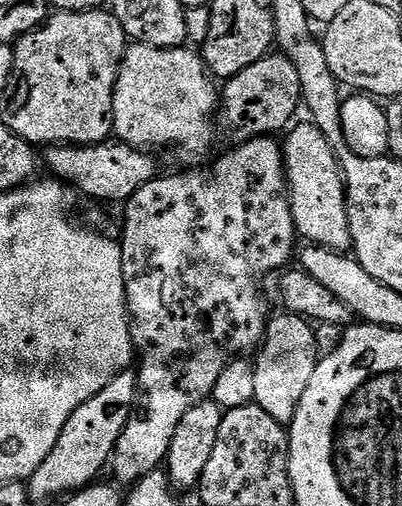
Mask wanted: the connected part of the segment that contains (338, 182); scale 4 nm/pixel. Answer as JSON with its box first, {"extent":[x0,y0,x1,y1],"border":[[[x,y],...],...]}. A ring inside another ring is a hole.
{"extent":[284,123,353,251],"border":[[[312,123],[294,124],[284,134],[285,178],[289,181],[289,206],[295,219],[298,238],[323,249],[345,251],[353,244],[347,219],[345,177],[337,160],[336,148],[327,143],[323,131]]]}

